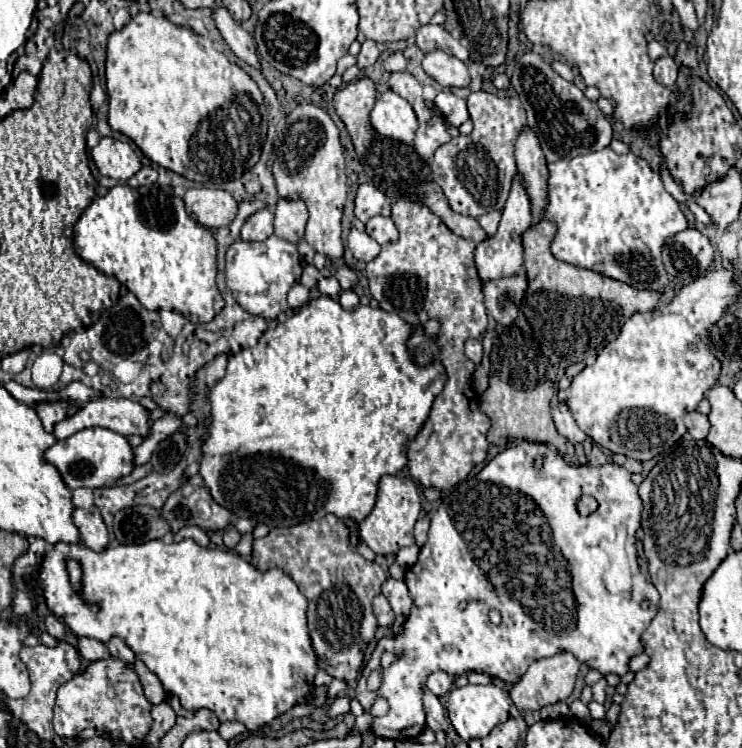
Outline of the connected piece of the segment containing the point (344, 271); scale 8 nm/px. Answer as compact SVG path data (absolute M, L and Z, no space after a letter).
M346 265L337 270L335 277L338 279L342 290L351 290L357 284L355 272L351 268L347 268Z

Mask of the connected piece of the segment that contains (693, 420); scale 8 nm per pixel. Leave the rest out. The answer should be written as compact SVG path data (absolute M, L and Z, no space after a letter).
M689 412L685 416L685 426L693 436L693 440L705 440L709 432L709 418L703 416L701 412Z

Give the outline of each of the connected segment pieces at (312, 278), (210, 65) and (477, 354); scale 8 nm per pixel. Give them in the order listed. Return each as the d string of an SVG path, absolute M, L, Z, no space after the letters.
M307 264L307 266L303 268L301 284L307 286L307 288L315 288L320 278L321 274L319 274L319 270L317 270L313 264Z
M139 12L131 18L129 24L125 24L121 30L115 30L109 36L105 78L107 78L107 96L109 96L109 114L107 114L109 126L113 130L125 134L127 138L131 138L137 144L137 148L149 160L153 160L155 164L159 164L159 166L175 172L175 174L181 174L189 180L203 182L203 184L209 184L209 182L211 184L221 184L221 182L227 182L227 180L241 178L243 172L247 172L249 168L253 168L257 164L259 154L261 154L261 146L263 146L265 136L267 136L267 110L265 110L265 104L263 104L263 94L257 88L257 84L237 64L231 64L223 52L215 50L215 46L209 38L199 36L199 34L195 34L193 30L189 30L185 26L173 24L167 16L153 16L151 12Z
M467 340L465 342L465 356L477 366L483 358L483 348L481 348L481 342L479 340Z

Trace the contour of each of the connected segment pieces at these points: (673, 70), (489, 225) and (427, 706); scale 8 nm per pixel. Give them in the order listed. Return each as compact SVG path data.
M663 56L655 62L655 70L653 70L653 76L657 82L665 84L665 86L673 86L675 80L677 80L677 72L679 72L679 66L675 62L673 56Z
M487 212L487 214L483 214L483 216L479 218L479 224L481 224L481 228L483 228L489 236L493 236L493 234L497 232L499 220L501 220L501 212Z
M423 686L423 710L425 710L425 716L427 716L427 726L433 730L433 732L439 732L439 730L445 730L447 728L447 718L445 718L445 708L443 704L439 702L439 698Z

